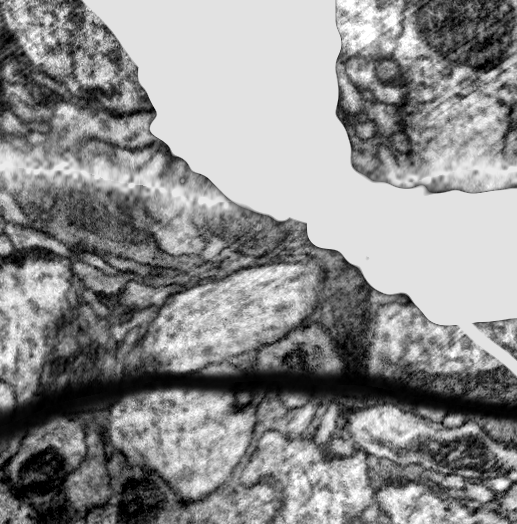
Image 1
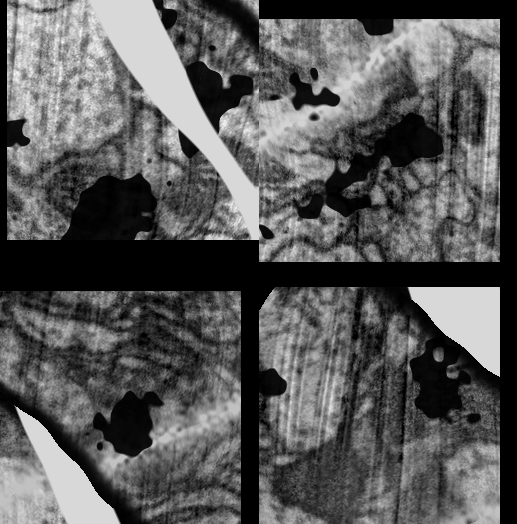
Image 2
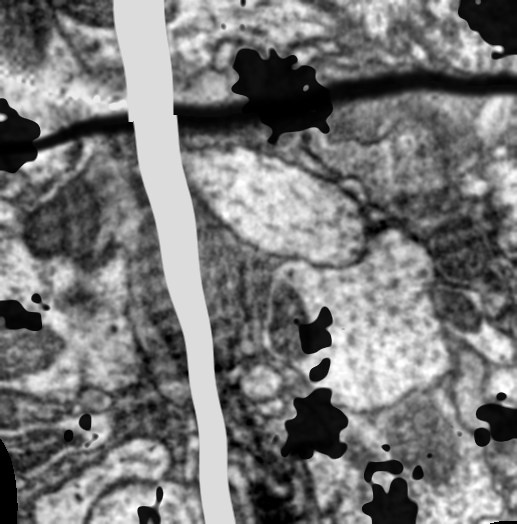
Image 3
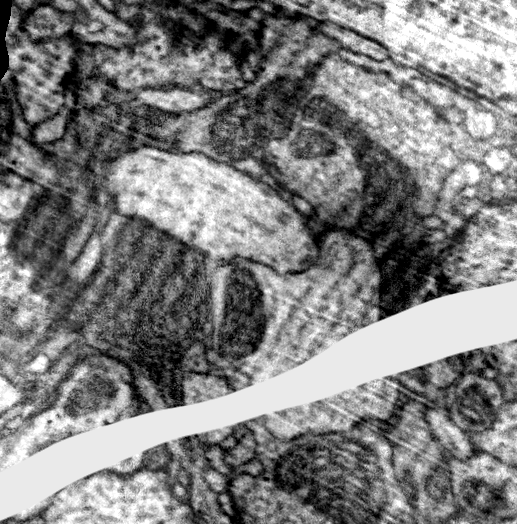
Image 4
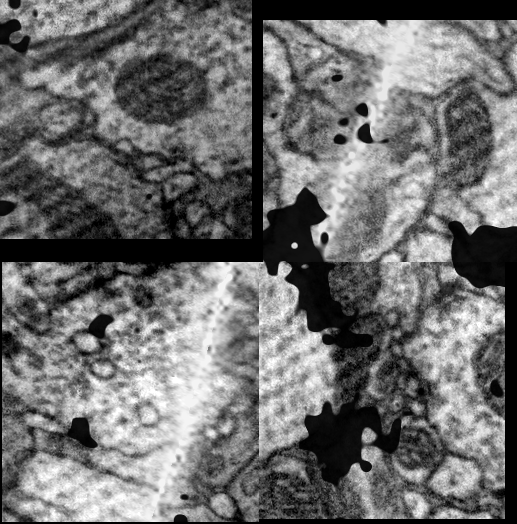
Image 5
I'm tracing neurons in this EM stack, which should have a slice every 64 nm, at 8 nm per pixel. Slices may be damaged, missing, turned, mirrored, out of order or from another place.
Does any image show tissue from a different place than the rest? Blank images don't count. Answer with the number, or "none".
none

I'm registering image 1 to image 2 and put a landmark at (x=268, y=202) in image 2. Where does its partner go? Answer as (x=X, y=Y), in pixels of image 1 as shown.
(x=467, y=488)

